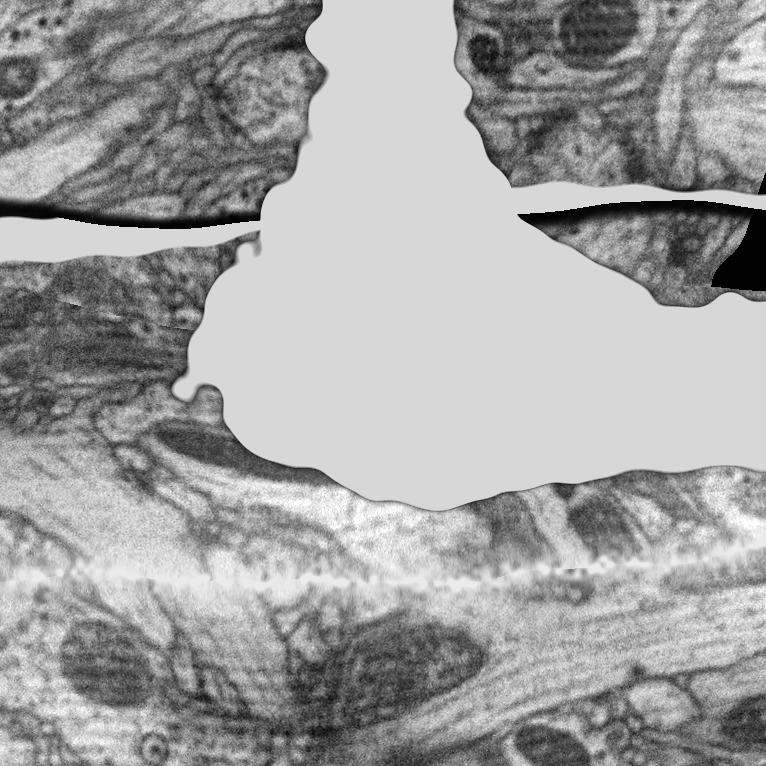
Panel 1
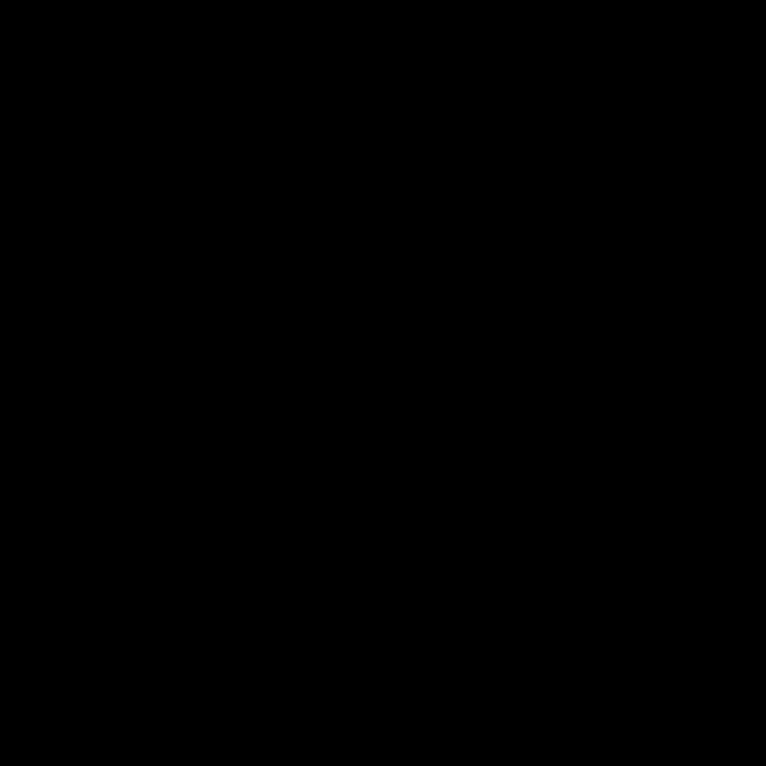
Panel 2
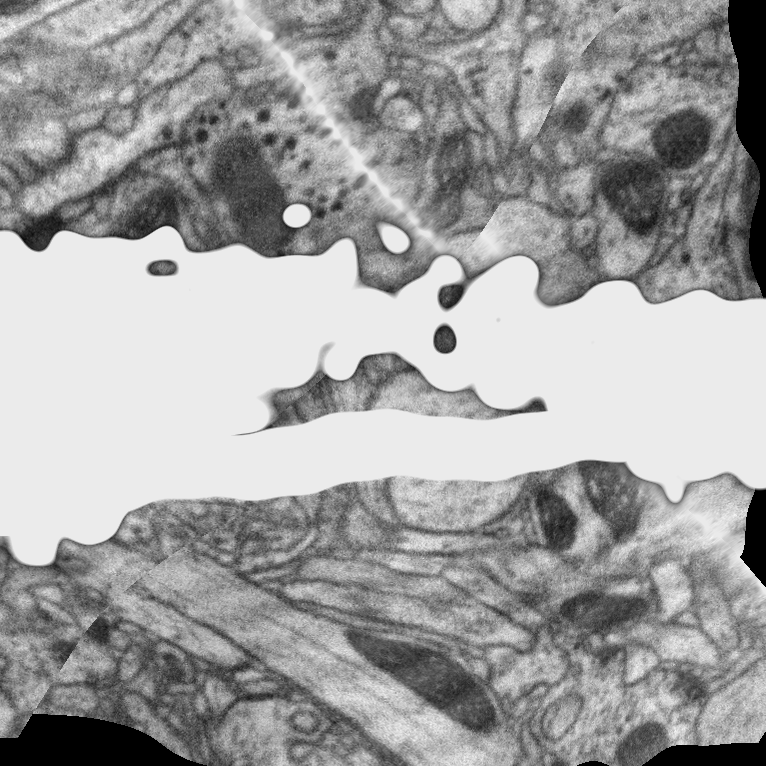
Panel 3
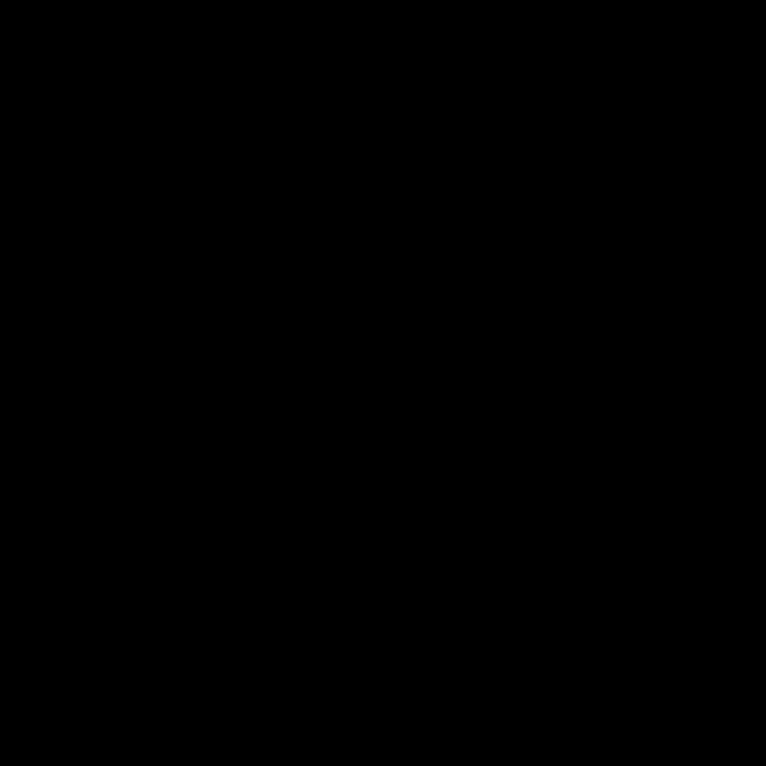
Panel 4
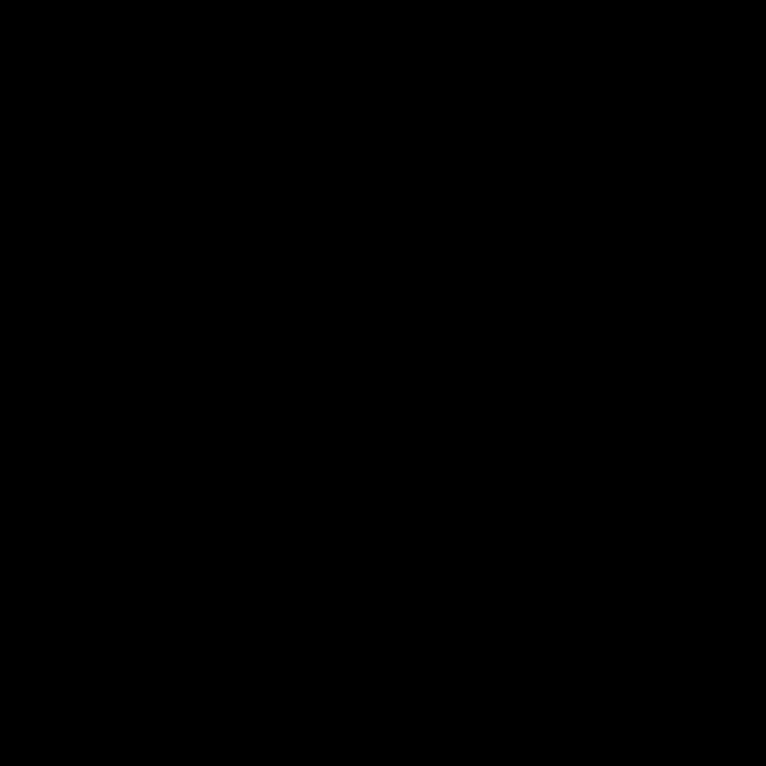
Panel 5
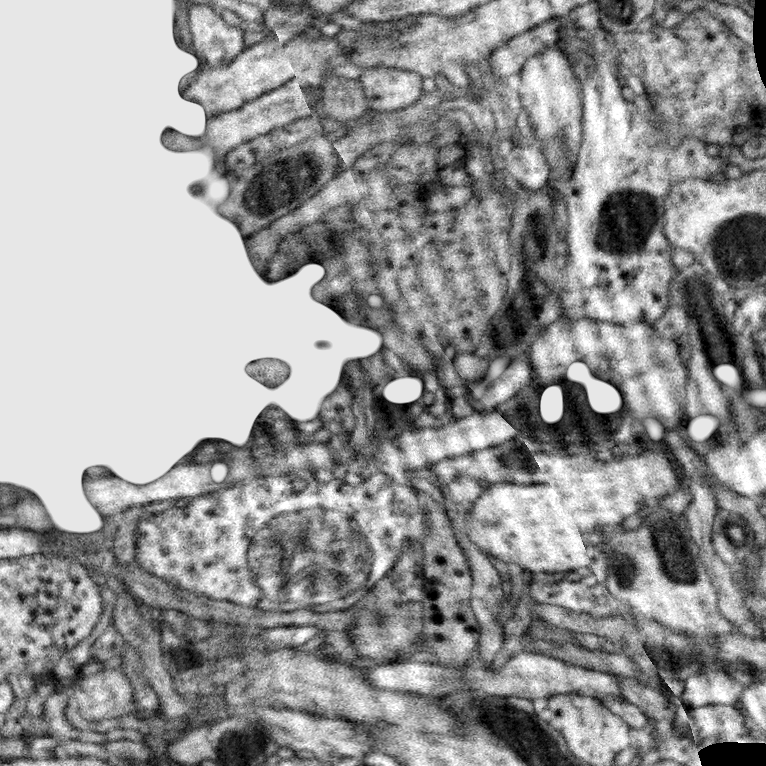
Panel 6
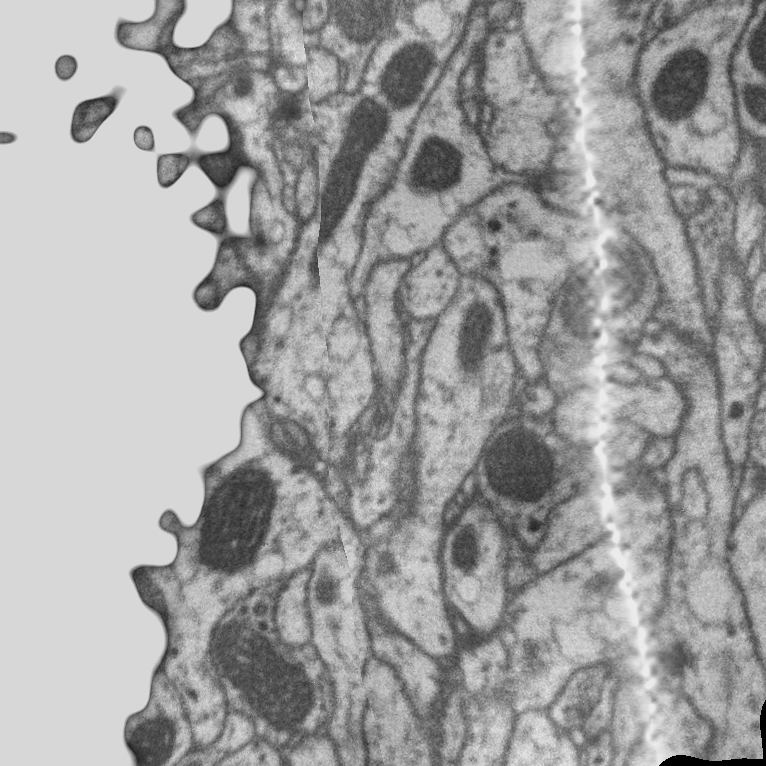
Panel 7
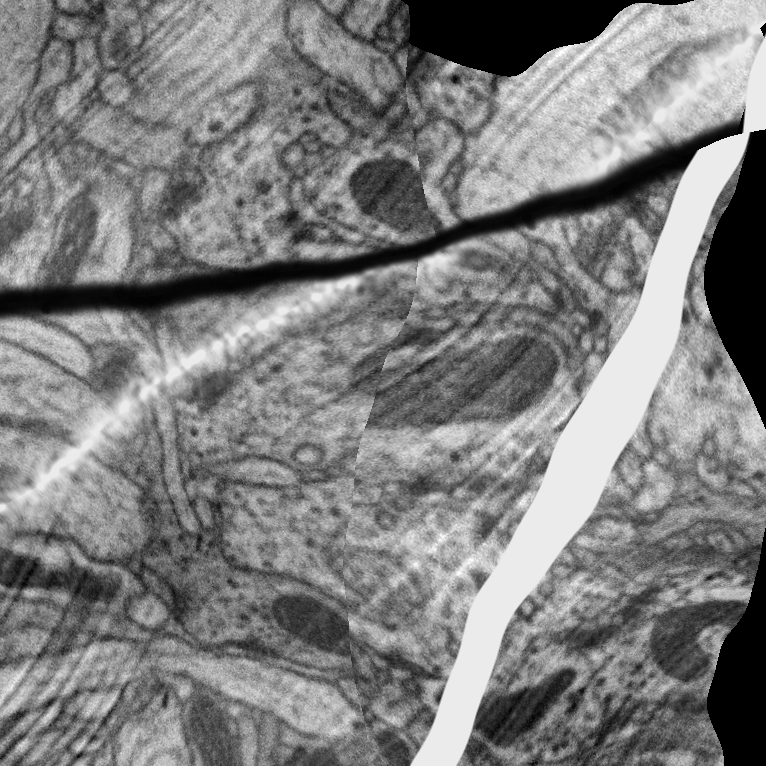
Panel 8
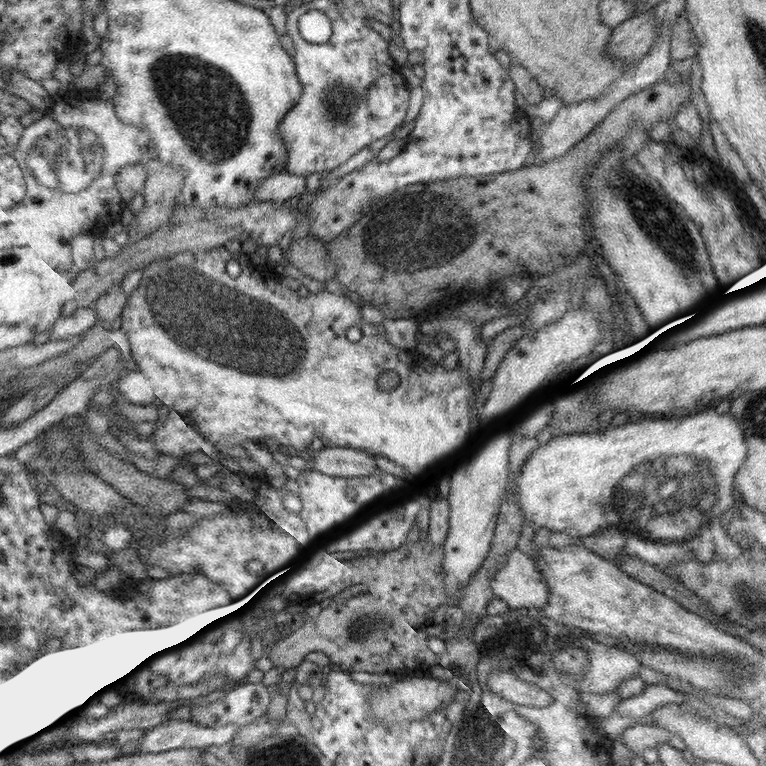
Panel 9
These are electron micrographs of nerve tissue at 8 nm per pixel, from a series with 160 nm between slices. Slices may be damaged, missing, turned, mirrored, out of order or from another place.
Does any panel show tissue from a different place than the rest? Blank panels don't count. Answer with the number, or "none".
7

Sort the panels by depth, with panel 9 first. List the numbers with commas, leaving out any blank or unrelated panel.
9, 8, 6, 3, 1

